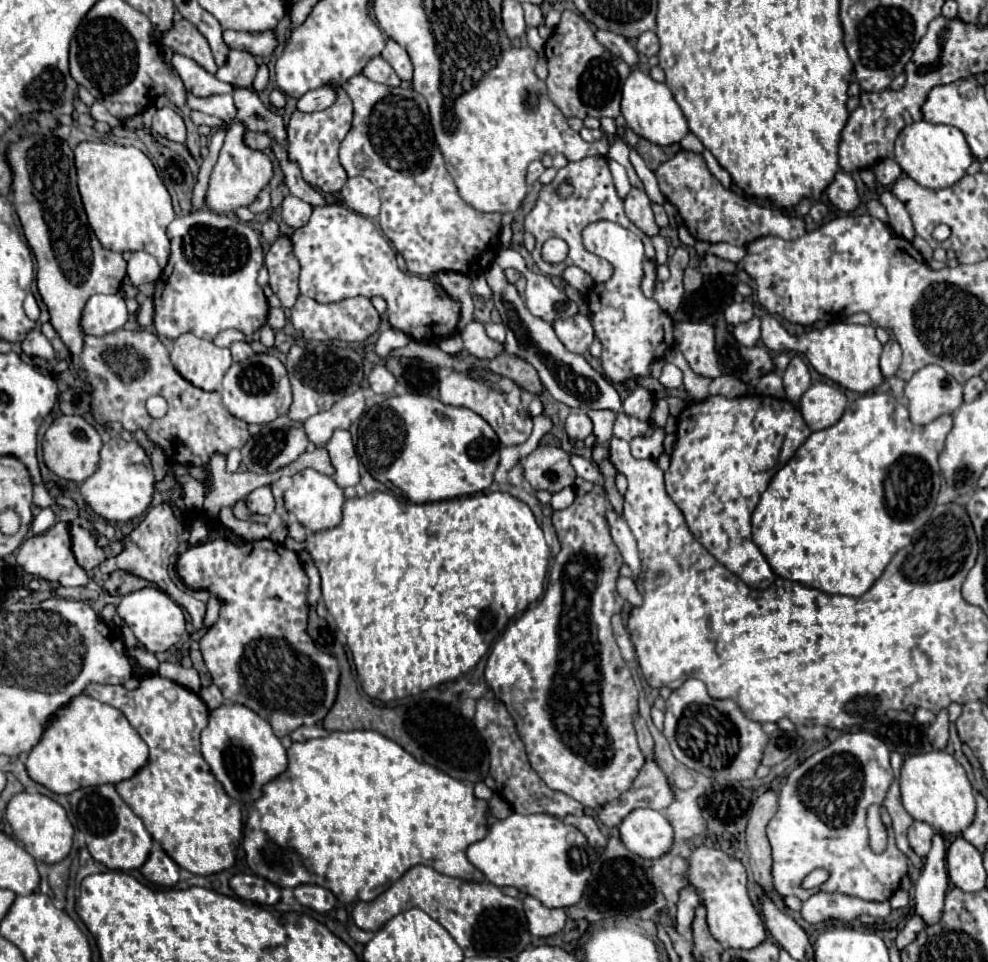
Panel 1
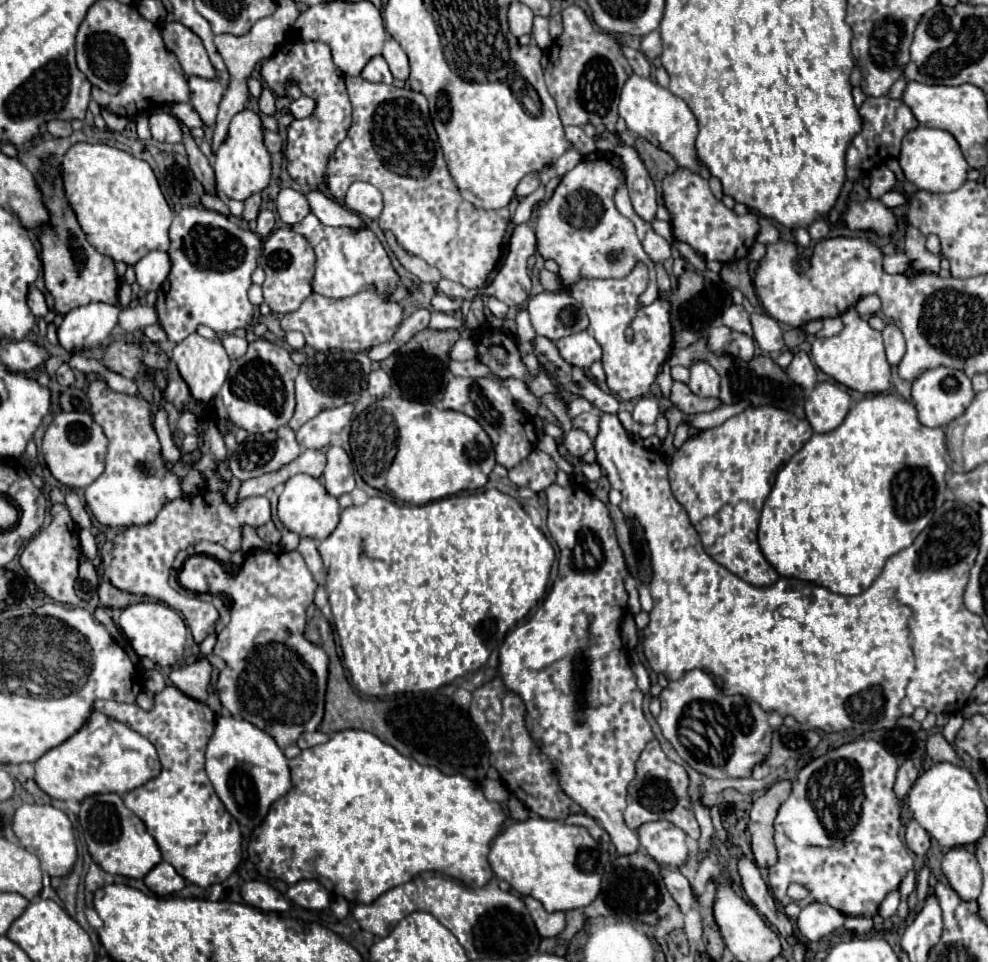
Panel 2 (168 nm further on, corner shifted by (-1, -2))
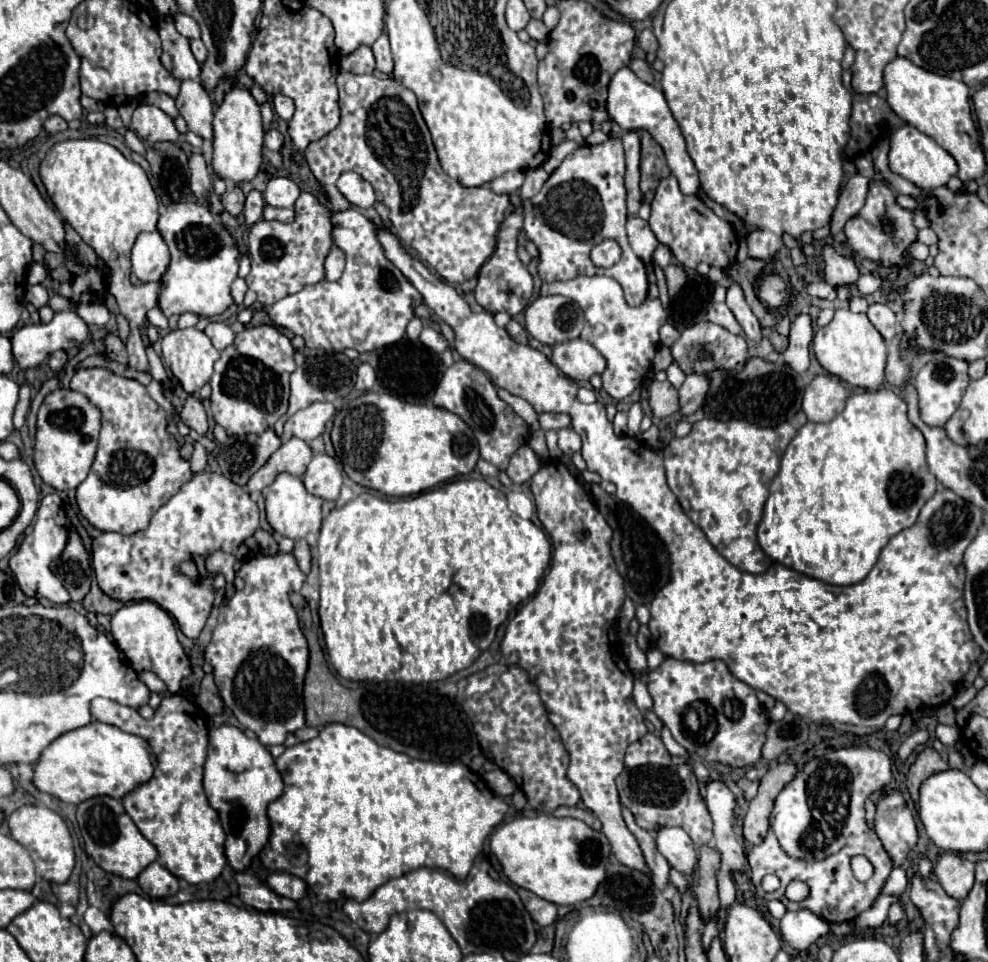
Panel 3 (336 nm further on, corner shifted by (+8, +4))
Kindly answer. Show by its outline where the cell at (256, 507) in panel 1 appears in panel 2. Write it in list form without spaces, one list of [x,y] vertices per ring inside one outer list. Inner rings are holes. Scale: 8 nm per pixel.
[[[200,492],[190,498],[178,498],[170,500],[162,506],[158,516],[144,526],[130,526],[124,532],[120,532],[114,540],[108,540],[102,550],[100,558],[104,564],[104,576],[120,590],[142,594],[154,600],[160,600],[168,604],[170,608],[184,614],[186,624],[190,626],[190,632],[194,634],[196,644],[200,644],[208,634],[214,632],[214,624],[218,620],[218,610],[210,602],[202,602],[192,596],[178,594],[168,584],[168,574],[174,562],[174,556],[188,548],[190,544],[198,544],[200,540],[222,544],[226,550],[236,548],[236,538],[240,538],[240,526],[250,524],[252,528],[258,528],[270,520],[270,500],[266,496],[252,496],[238,500],[238,508],[232,510],[222,494],[218,492]]]

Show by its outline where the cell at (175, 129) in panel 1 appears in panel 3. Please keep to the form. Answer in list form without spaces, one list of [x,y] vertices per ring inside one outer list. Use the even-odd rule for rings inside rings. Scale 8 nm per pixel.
[[[141,104],[133,112],[131,130],[149,144],[155,142],[175,142],[179,140],[179,132],[173,126],[173,120],[159,108]]]

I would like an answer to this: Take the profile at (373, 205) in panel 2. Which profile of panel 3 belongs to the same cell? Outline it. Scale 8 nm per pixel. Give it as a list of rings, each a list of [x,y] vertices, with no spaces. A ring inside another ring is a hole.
[[[343,172],[337,180],[337,188],[357,208],[371,208],[375,204],[375,192],[371,184],[355,172]]]

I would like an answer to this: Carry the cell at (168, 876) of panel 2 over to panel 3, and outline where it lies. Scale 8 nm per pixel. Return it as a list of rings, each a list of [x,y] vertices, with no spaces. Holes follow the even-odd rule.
[[[159,862],[149,864],[141,874],[139,874],[139,886],[145,894],[149,894],[151,898],[167,898],[177,894],[179,890],[179,880],[167,872],[167,868],[163,868]]]

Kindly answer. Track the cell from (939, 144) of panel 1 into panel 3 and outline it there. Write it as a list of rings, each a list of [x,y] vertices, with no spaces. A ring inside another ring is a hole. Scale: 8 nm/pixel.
[[[905,124],[901,128],[897,128],[893,134],[891,134],[891,150],[889,150],[889,166],[891,166],[891,172],[903,176],[905,180],[913,182],[915,186],[923,188],[923,190],[933,190],[933,188],[939,188],[939,186],[945,186],[947,180],[951,176],[957,174],[959,166],[955,162],[955,158],[943,150],[933,138],[921,134],[917,128]]]

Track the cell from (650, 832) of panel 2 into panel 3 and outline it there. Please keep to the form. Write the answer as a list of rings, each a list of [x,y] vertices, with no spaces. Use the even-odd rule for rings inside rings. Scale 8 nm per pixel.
[[[661,828],[657,834],[657,848],[675,870],[679,870],[683,874],[695,872],[697,850],[695,850],[695,844],[685,830]]]

